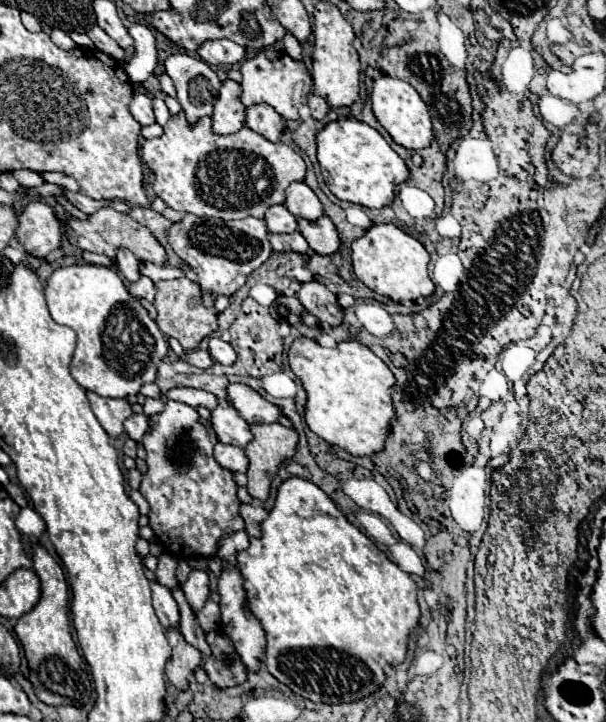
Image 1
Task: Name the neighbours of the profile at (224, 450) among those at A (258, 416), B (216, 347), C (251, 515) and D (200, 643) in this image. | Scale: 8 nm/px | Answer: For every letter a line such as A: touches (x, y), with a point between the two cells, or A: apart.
A: apart
B: apart
C: apart
D: apart

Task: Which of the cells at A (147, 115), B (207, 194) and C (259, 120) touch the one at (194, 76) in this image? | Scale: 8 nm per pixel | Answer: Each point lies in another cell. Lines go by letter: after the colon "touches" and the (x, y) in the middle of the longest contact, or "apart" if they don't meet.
A: apart
B: touches (195, 121)
C: apart

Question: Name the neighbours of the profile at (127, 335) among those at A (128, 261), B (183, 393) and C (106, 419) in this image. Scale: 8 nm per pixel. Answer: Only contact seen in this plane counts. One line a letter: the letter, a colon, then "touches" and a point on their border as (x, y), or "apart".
A: touches (119, 272)
B: apart
C: touches (104, 396)

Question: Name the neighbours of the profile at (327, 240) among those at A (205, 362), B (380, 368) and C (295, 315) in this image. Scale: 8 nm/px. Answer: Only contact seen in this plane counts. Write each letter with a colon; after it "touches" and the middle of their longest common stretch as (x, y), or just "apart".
A: apart
B: apart
C: apart

